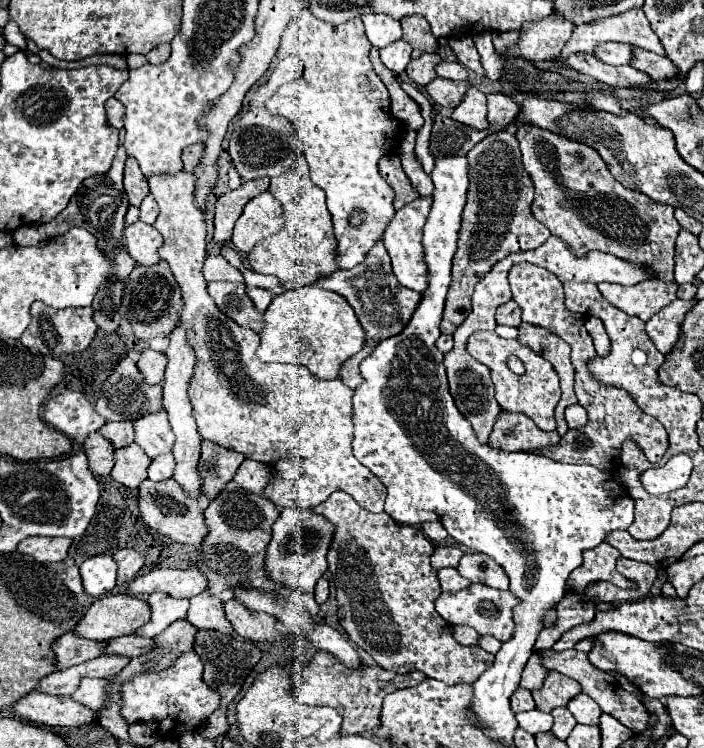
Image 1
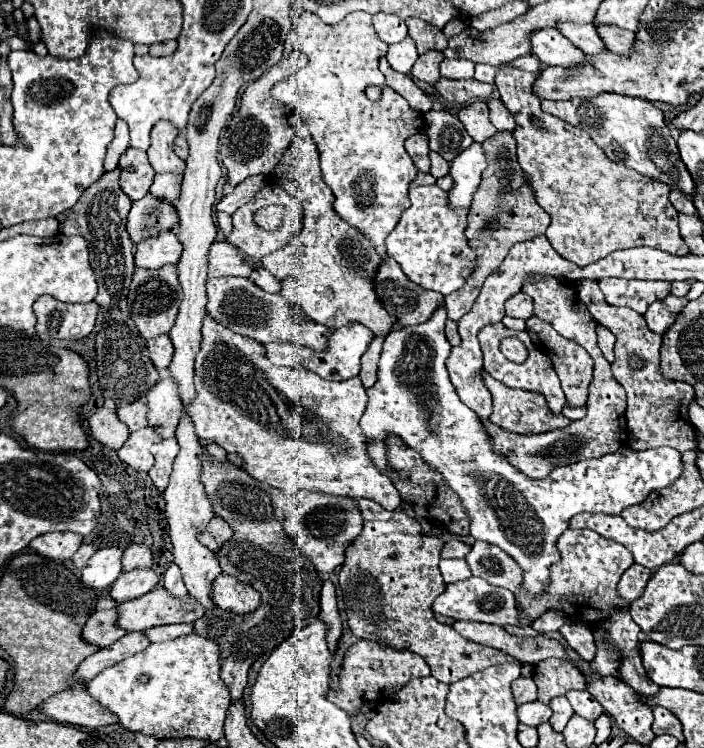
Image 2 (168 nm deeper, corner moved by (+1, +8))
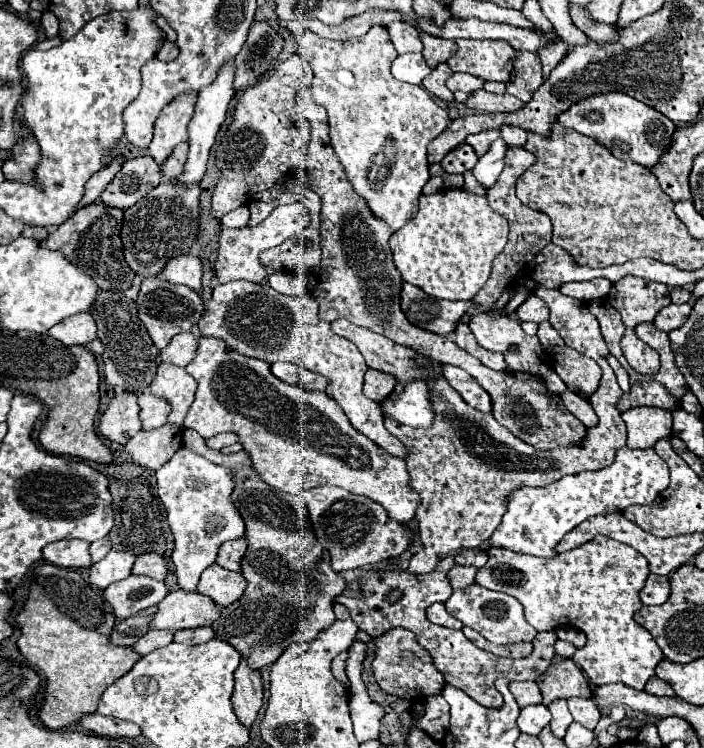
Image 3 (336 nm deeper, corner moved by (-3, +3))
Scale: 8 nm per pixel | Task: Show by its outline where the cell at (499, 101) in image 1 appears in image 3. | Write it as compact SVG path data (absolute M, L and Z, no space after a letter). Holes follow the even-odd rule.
M502 125L500 131L502 131L502 139L504 139L508 145L522 147L522 145L526 143L526 131L522 131L520 127L514 127L514 125Z

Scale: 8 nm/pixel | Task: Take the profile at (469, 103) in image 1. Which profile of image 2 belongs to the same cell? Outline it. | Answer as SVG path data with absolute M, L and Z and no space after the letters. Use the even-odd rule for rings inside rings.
M474 100L466 108L462 108L458 112L458 118L474 142L484 142L496 134L496 128L488 120L488 106L484 100Z

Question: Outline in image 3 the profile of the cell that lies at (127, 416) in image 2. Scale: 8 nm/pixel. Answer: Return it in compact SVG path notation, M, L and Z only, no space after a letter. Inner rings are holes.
M144 391L138 397L138 405L140 405L140 421L144 431L162 427L166 423L166 417L170 413L170 405L166 405L166 401L154 397L150 391Z

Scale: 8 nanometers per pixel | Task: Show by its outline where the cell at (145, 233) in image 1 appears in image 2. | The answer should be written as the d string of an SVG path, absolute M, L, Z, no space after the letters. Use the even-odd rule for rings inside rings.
M162 232L156 238L148 238L146 242L136 244L136 266L158 270L166 264L178 264L182 256L182 244L174 236L174 232Z

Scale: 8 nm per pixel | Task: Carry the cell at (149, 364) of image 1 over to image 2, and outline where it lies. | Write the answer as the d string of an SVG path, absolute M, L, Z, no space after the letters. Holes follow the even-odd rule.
M162 334L158 338L148 340L148 350L150 350L150 360L158 370L164 370L170 366L170 360L174 356L174 346L168 334Z

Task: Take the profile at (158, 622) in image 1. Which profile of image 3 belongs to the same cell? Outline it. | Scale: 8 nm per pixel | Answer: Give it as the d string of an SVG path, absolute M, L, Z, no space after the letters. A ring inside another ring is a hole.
M180 447L170 461L156 471L156 479L158 497L166 507L168 523L174 533L176 547L172 553L172 563L176 567L176 579L182 591L194 593L202 571L214 563L218 545L244 535L244 521L238 517L238 511L230 501L234 481L228 469L206 461L198 453L184 447Z

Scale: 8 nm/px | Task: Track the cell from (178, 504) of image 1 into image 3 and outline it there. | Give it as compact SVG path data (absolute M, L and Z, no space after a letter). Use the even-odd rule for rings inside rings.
M230 539L220 545L216 563L230 571L240 571L240 559L246 553L246 539Z

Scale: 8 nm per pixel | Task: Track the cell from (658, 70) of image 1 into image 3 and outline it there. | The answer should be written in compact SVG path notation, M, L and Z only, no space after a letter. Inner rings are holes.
M570 5L570 17L572 17L574 25L578 25L578 29L582 29L592 41L614 43L620 37L618 29L614 25L606 25L606 23L594 21L580 5Z

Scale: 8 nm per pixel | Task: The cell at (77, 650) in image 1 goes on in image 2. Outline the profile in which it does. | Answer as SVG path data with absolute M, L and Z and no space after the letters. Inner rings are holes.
M116 608L92 614L92 618L86 622L84 632L82 632L84 640L90 644L96 644L100 648L114 644L118 638L122 638L126 634L126 630L116 626L116 620L118 620Z

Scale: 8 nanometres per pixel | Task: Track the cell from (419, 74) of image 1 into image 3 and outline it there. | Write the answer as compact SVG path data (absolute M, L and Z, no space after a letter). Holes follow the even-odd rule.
M440 63L436 69L432 69L432 73L426 77L426 81L422 81L422 87L428 89L432 95L444 99L444 101L454 101L450 89L446 87L446 77L452 75L452 69L446 65L446 63Z

